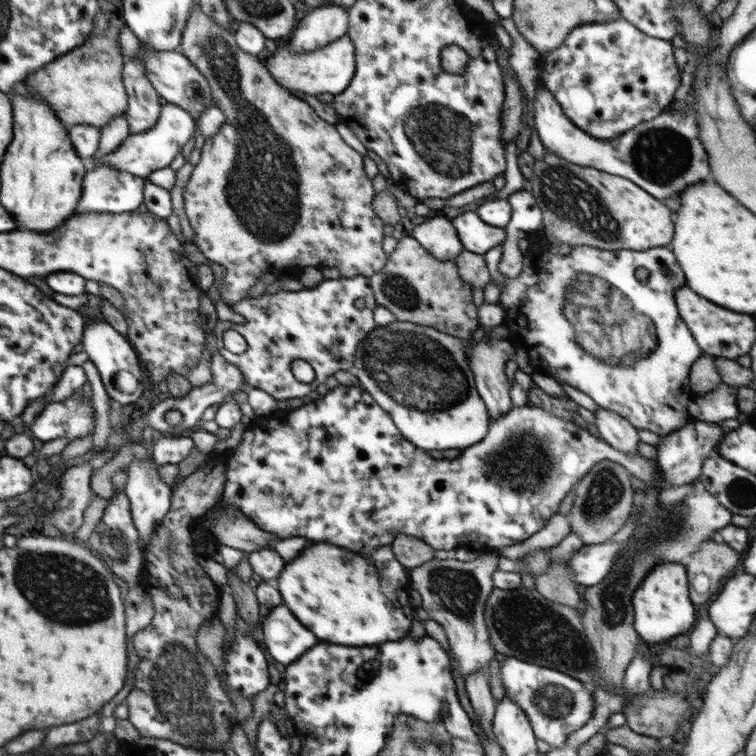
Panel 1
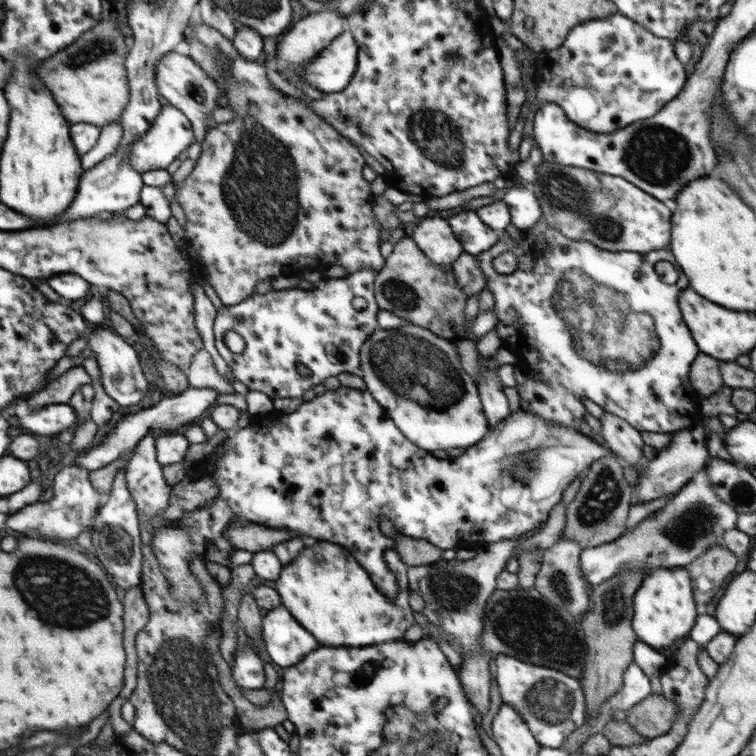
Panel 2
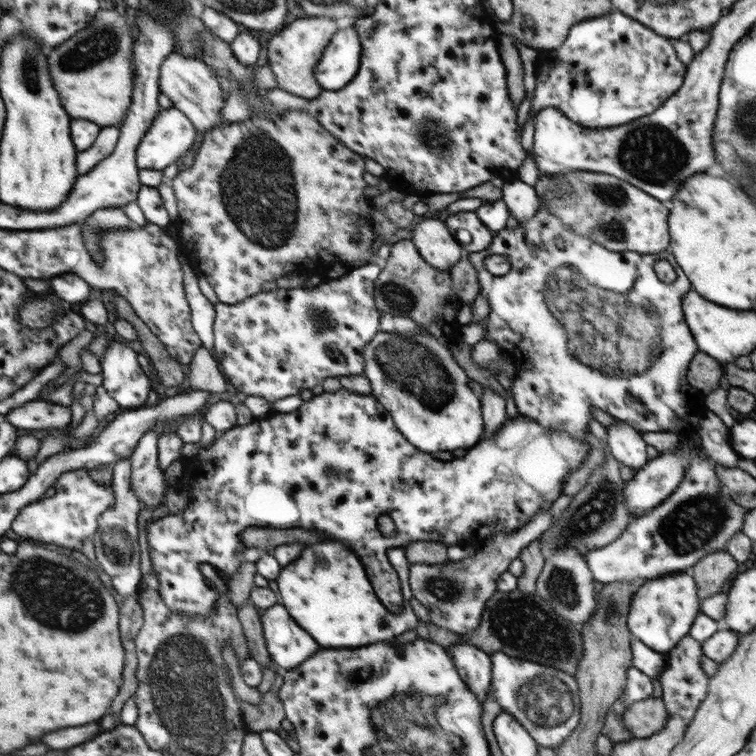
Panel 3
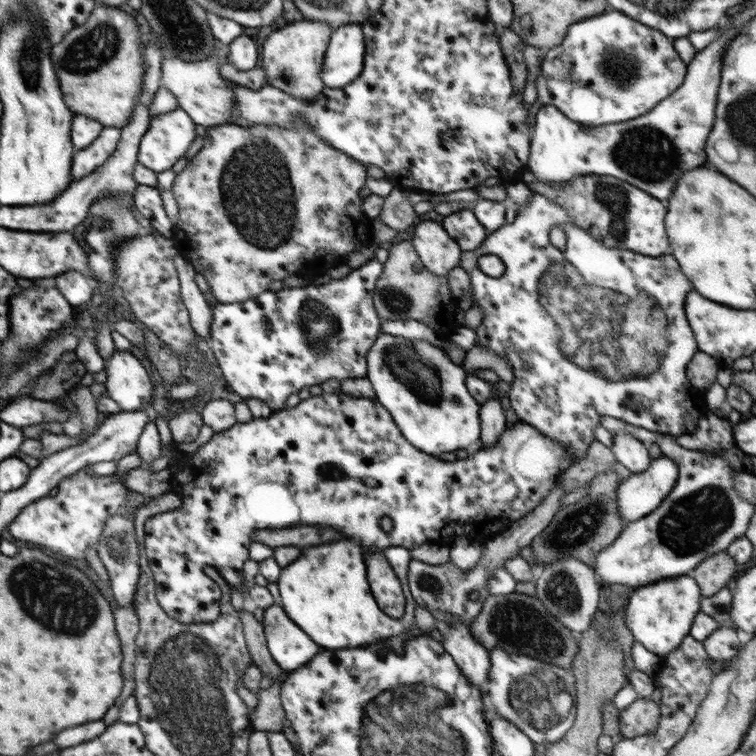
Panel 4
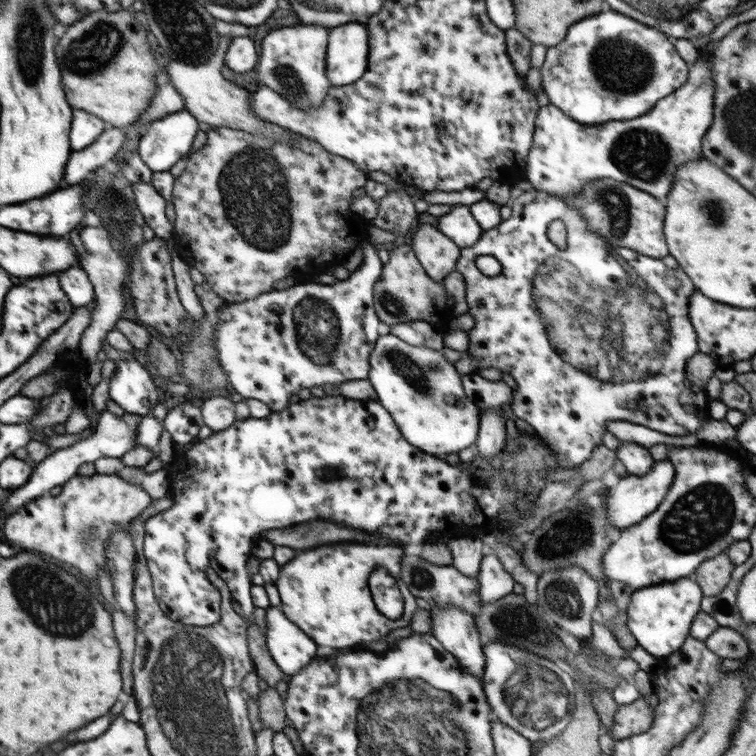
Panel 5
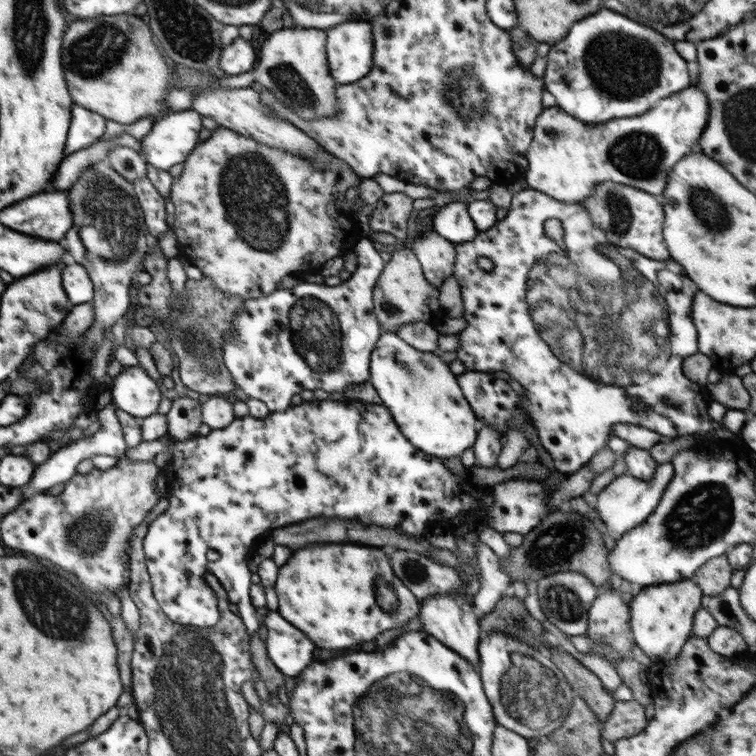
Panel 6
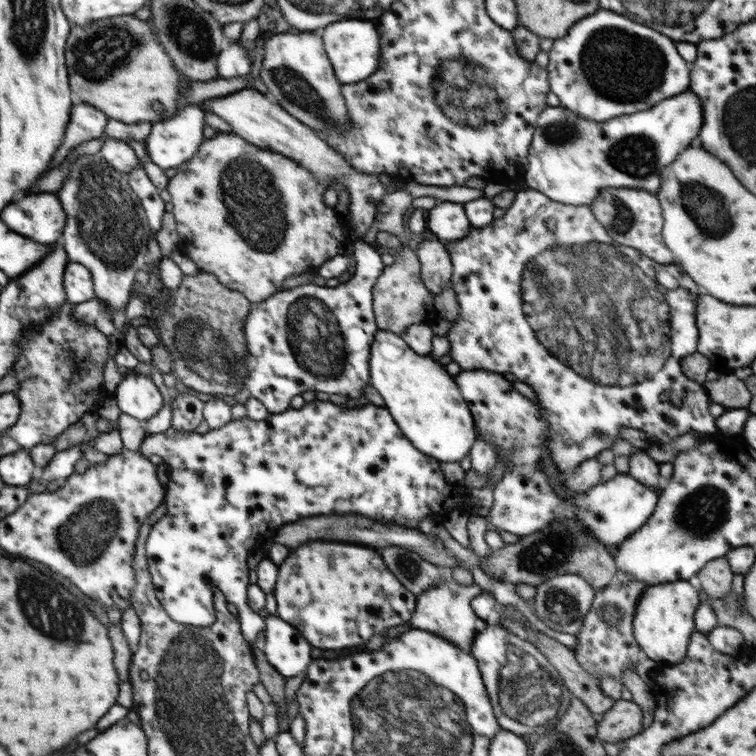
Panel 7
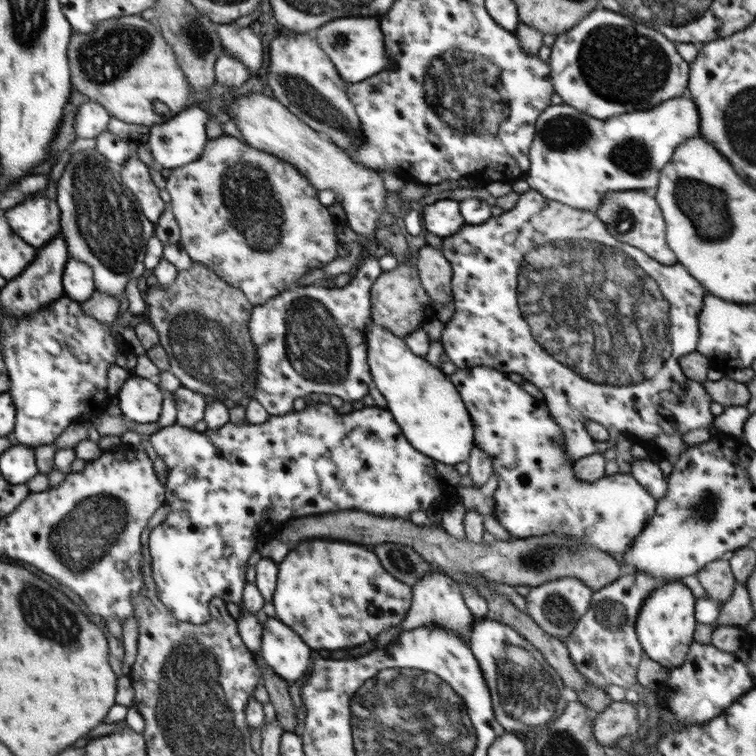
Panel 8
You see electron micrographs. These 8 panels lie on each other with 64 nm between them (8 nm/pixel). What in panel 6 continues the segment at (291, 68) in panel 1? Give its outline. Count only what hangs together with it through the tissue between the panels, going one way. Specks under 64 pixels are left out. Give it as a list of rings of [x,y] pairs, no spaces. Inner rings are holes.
[[[368,18],[344,21],[325,29],[326,52],[330,75],[338,85],[352,84],[364,78],[374,66],[374,35]]]

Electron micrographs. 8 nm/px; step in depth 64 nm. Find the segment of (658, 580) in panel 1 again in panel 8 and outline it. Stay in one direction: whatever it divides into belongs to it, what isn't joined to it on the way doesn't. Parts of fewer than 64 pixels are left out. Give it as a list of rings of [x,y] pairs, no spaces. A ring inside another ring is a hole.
[[[674,580],[655,588],[646,598],[636,618],[635,631],[642,645],[644,655],[661,666],[680,667],[694,641],[696,597],[680,580]]]

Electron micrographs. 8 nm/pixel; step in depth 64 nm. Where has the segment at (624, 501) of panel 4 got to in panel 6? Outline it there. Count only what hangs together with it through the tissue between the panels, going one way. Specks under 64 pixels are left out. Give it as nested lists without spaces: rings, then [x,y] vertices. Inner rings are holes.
[[[672,463],[657,465],[654,476],[650,480],[638,480],[638,478],[634,478],[630,474],[617,476],[614,481],[595,495],[595,510],[598,512],[602,524],[606,526],[606,530],[613,537],[619,539],[626,532],[640,526],[658,506],[660,497],[662,497],[664,489],[668,487],[668,483],[670,483],[672,477],[674,477]]]

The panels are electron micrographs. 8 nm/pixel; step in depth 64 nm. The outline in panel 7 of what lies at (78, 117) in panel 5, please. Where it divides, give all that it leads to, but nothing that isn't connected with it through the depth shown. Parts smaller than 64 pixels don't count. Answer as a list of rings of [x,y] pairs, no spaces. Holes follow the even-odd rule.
[[[88,103],[73,105],[72,120],[66,126],[64,140],[49,164],[50,169],[60,166],[68,153],[80,143],[100,138],[108,120],[104,112]]]

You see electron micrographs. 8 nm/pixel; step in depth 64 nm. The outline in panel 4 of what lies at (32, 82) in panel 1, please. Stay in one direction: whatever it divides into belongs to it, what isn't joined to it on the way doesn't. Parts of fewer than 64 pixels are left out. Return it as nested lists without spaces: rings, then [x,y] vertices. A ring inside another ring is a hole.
[[[96,6],[86,22],[72,28],[51,48],[52,65],[68,109],[105,126],[124,128],[144,88],[146,67],[142,50],[144,43],[134,16],[121,8]]]

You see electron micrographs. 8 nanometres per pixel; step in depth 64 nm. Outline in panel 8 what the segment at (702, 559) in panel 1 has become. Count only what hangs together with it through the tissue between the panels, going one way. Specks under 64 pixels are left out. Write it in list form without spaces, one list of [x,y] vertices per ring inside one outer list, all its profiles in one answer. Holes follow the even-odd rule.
[[[727,558],[709,562],[696,575],[708,598],[723,603],[732,596],[736,580]]]

